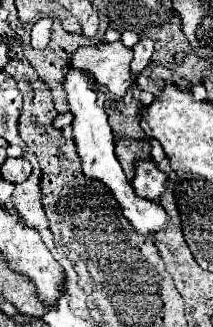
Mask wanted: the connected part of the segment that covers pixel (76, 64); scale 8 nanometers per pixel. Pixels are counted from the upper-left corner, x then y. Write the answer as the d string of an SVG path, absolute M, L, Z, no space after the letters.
M100 42L96 46L82 46L70 56L70 66L74 70L82 70L82 72L92 74L96 84L106 86L112 92L114 98L122 98L132 84L130 62L132 62L132 50L126 48L122 42L112 42L112 44L110 42Z

